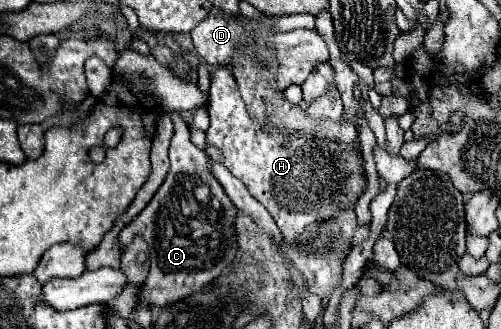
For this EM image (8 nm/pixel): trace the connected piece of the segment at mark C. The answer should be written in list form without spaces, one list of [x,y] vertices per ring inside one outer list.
[[[170,113],[176,133],[170,141],[170,173],[166,175],[166,181],[156,191],[152,201],[144,207],[144,211],[120,231],[118,245],[124,249],[132,241],[134,233],[140,233],[150,249],[150,275],[138,293],[136,307],[168,307],[172,303],[178,303],[180,299],[200,291],[204,285],[208,285],[214,277],[218,277],[224,267],[234,259],[236,255],[236,239],[234,239],[234,215],[236,207],[220,187],[216,179],[212,179],[208,171],[208,155],[192,145],[190,131],[186,123],[180,119],[178,113]]]

